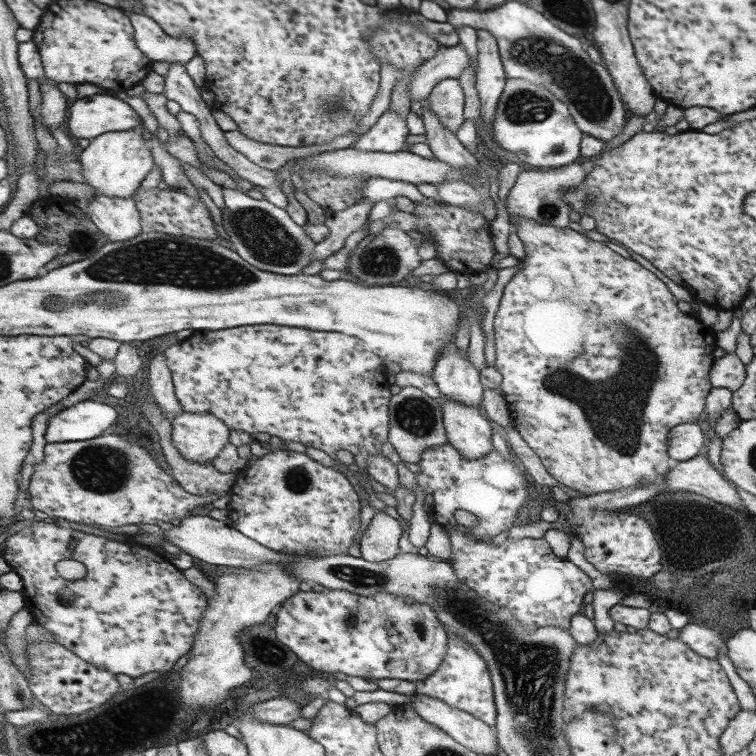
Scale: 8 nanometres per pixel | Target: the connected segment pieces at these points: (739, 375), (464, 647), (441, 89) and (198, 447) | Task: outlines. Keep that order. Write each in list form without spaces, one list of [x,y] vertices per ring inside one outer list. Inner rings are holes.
[[[725,353],[724,356],[720,356],[708,372],[709,381],[714,388],[726,388],[732,392],[743,385],[746,375],[745,365],[736,353]]]
[[[447,634],[447,639],[448,652],[442,664],[438,667],[437,672],[431,674],[429,678],[415,681],[416,694],[428,695],[443,700],[450,706],[469,712],[472,716],[482,719],[488,726],[495,726],[497,724],[498,710],[496,705],[496,694],[493,690],[492,672],[489,670],[488,663],[478,654],[478,651],[476,651],[472,645],[460,641],[458,637],[450,637],[450,634]]]
[[[457,80],[438,82],[426,101],[422,103],[426,103],[436,113],[436,116],[439,116],[441,123],[453,134],[463,123],[464,90]]]
[[[185,412],[172,422],[172,442],[194,462],[212,462],[231,442],[233,430],[208,412]]]

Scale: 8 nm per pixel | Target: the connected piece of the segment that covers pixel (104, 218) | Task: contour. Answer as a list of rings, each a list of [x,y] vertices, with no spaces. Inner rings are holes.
[[[96,195],[89,202],[88,212],[93,221],[111,238],[111,242],[132,240],[143,233],[143,216],[136,197],[118,198]]]

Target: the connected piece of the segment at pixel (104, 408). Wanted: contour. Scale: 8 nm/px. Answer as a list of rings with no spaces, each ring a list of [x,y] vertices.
[[[91,397],[57,414],[50,421],[47,439],[50,443],[92,440],[110,430],[118,422],[118,416],[114,406]]]

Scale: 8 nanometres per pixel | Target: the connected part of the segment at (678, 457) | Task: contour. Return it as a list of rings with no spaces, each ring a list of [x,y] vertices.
[[[686,423],[675,426],[671,429],[670,456],[673,462],[690,460],[704,446],[704,434],[698,423]]]

